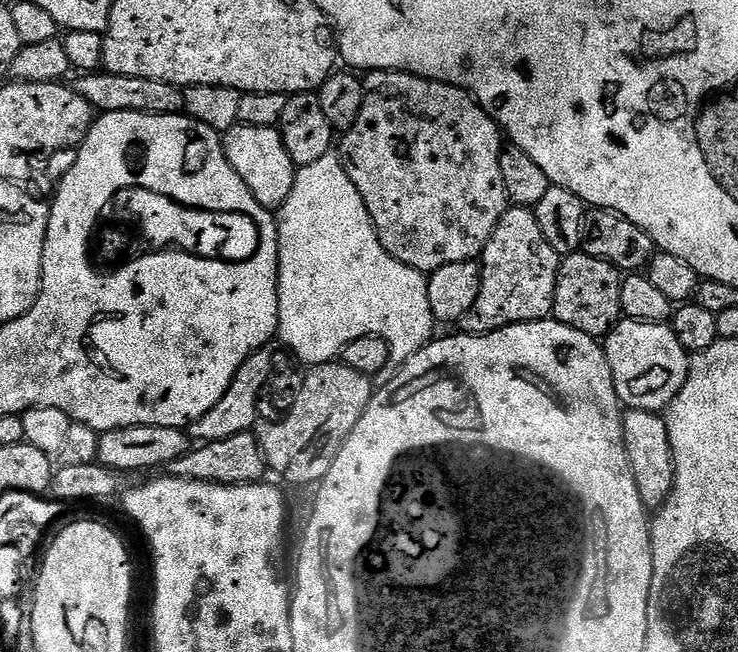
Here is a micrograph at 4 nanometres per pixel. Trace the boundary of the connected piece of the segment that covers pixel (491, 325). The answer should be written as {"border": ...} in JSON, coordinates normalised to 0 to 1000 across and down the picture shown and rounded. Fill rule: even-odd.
{"border":[[[691,316],[680,328],[664,371],[648,396],[650,443],[648,463],[631,475],[621,497],[633,514],[652,515],[698,497],[717,497],[748,485],[753,434],[759,419],[759,391],[740,371],[734,347],[729,347],[725,324]]]}

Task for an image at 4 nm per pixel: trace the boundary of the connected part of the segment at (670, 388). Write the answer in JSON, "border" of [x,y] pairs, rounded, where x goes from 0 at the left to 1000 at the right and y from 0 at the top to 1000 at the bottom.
{"border":[[[841,489],[824,511],[816,532],[827,555],[832,598],[847,627],[898,633],[911,621],[932,578],[935,543],[905,497]]]}

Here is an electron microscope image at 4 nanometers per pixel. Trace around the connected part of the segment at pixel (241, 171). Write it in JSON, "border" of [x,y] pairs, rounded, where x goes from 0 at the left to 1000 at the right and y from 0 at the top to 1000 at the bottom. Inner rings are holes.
{"border":[[[322,187],[312,201],[302,204],[301,213],[312,255],[317,255],[322,273],[333,279],[339,298],[344,298],[344,304],[356,319],[379,321],[388,304],[393,304],[393,291],[401,278],[404,259],[393,236],[388,236],[388,224],[378,201],[374,196],[333,193]]]}

